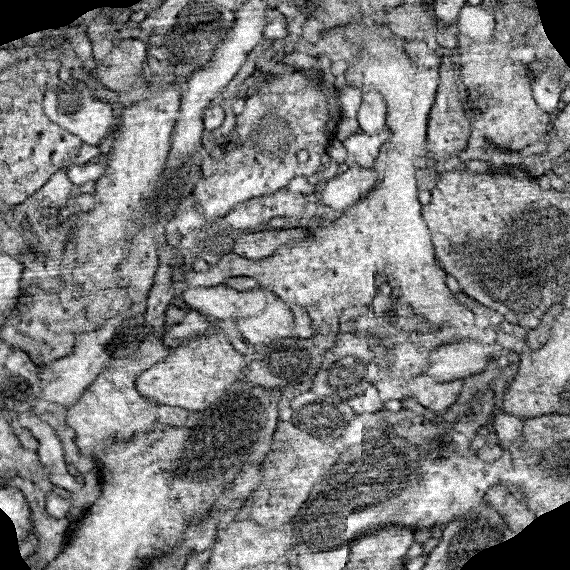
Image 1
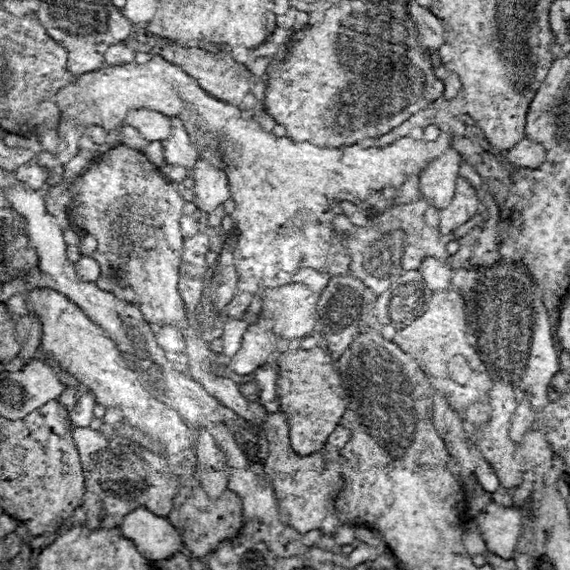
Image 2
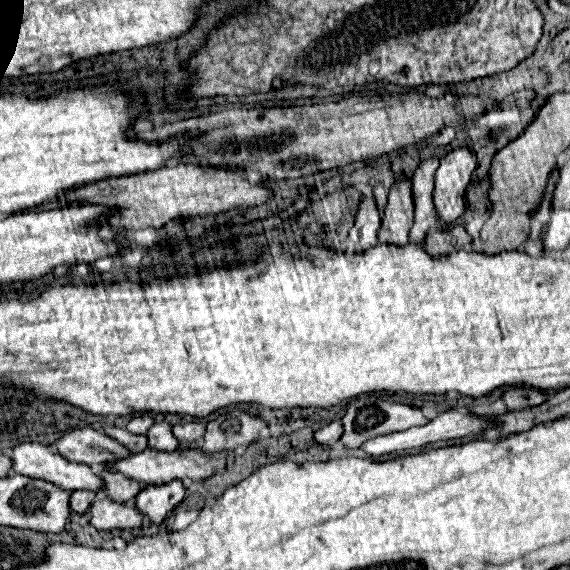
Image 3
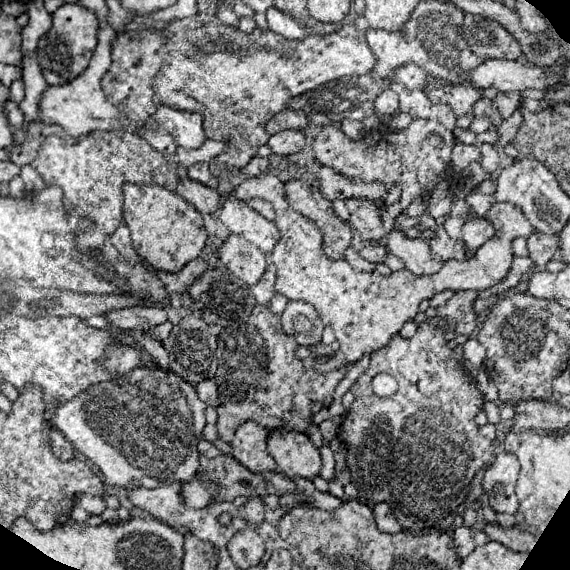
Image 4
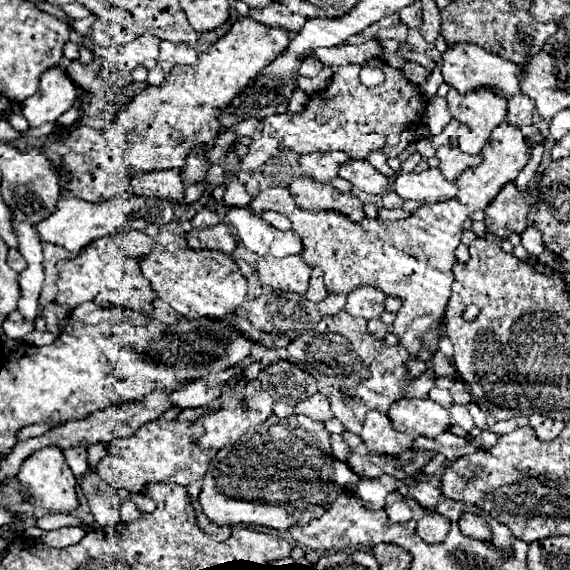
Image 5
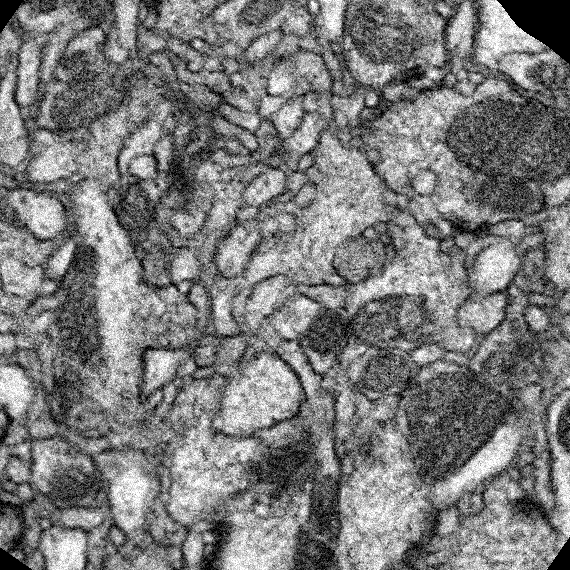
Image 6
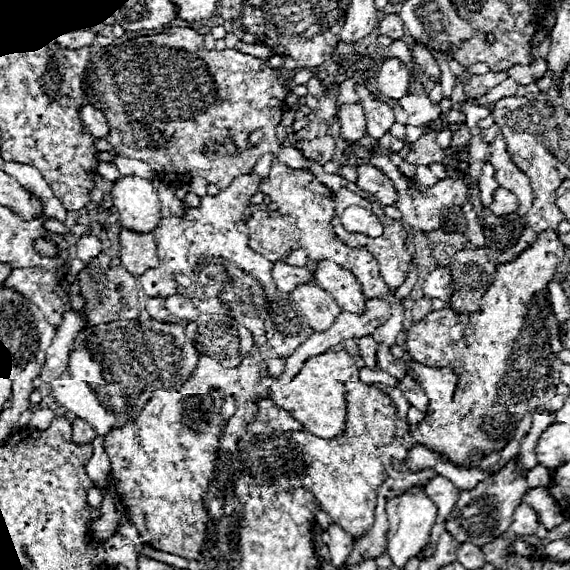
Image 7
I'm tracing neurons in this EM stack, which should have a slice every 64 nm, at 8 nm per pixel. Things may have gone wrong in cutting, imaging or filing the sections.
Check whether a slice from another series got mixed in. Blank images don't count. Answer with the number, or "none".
3

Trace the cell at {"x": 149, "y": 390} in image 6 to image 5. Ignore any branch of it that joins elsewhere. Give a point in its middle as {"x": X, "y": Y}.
{"x": 161, "y": 184}

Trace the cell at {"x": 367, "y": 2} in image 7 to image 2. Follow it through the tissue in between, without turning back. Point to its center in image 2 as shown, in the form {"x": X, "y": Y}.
{"x": 140, "y": 6}

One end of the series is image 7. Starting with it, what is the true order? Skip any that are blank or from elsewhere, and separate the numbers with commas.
7, 6, 4, 5, 1, 2

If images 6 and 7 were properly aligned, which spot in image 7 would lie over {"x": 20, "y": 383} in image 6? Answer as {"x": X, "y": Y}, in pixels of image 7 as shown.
{"x": 548, "y": 436}

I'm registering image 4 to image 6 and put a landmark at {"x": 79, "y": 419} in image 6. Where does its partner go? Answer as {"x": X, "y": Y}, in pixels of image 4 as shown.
{"x": 129, "y": 53}

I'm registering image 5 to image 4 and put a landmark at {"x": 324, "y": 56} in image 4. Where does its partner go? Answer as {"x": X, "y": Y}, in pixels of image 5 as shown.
{"x": 233, "y": 62}

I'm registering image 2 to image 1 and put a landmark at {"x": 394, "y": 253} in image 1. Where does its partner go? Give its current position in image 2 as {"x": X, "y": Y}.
{"x": 316, "y": 182}

